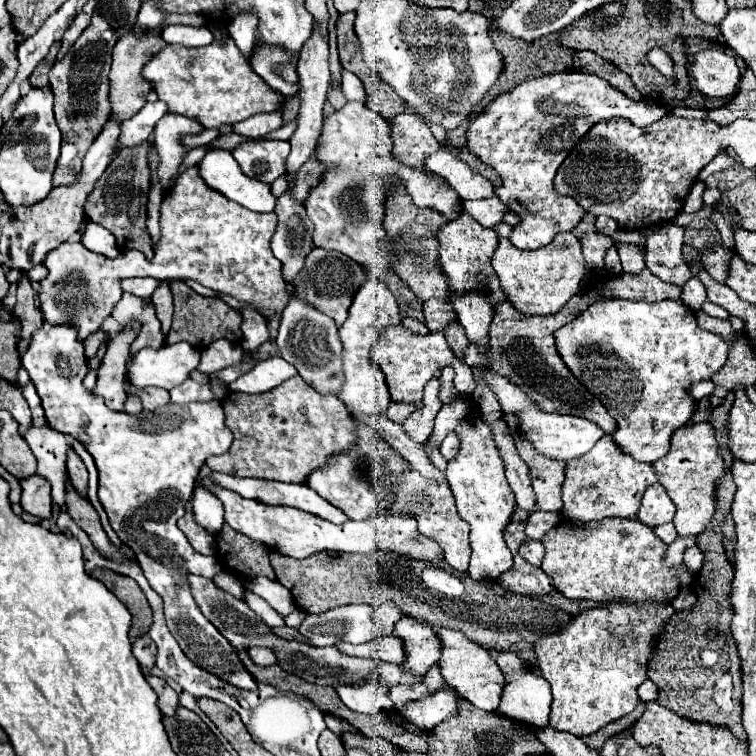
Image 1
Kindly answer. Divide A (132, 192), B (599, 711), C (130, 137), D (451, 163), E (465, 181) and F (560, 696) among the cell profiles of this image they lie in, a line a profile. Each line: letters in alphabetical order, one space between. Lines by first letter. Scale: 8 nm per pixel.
A
B F
C
D E

